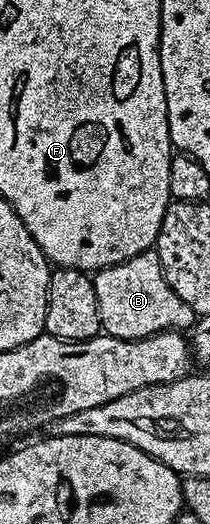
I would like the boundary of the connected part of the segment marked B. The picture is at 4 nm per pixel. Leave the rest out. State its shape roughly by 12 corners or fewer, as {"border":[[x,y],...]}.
{"border":[[149,250],[92,276],[101,329],[123,340],[191,329]]}

